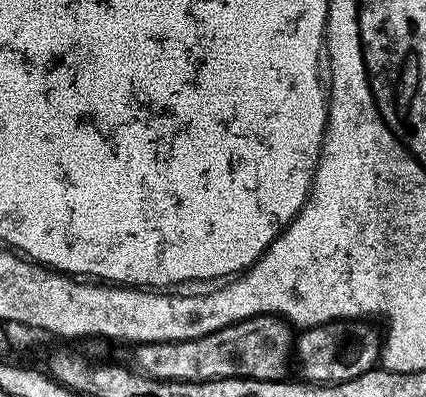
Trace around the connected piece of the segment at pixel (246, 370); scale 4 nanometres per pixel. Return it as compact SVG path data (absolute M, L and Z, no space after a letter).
M253 315L198 339L171 341L170 343L139 343L132 348L132 370L159 381L211 381L223 377L240 379L280 379L286 374L285 366L291 363L291 348L295 335L290 324L276 315Z

